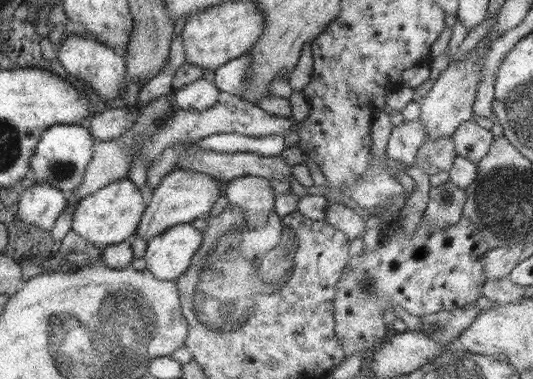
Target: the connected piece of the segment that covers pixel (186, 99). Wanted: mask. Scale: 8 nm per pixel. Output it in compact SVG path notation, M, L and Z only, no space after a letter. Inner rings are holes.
M206 77L192 81L181 89L172 93L174 106L188 112L204 112L216 105L220 99L220 89Z

